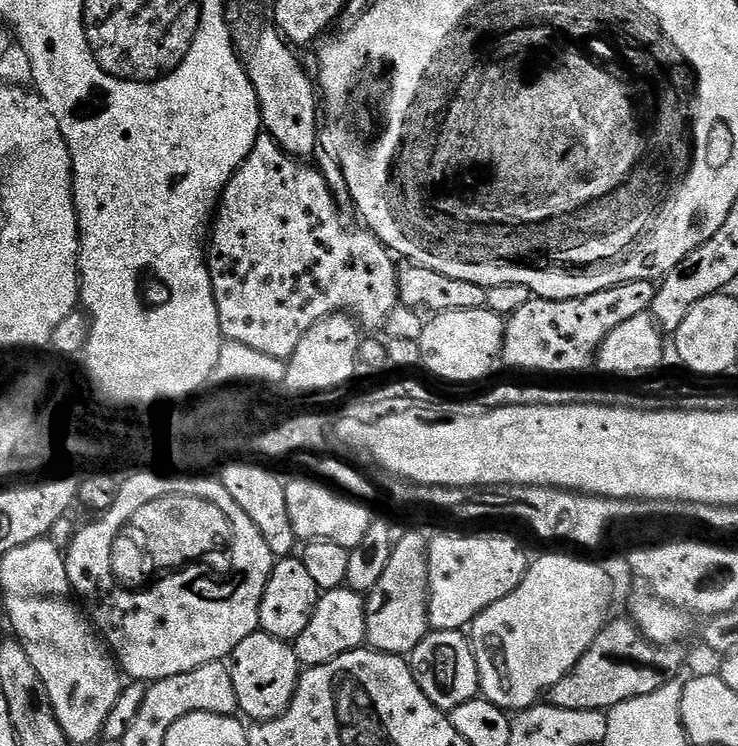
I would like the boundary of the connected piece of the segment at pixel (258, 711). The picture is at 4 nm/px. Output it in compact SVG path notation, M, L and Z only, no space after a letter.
M259 630L234 646L228 669L230 678L234 678L234 694L238 694L240 712L248 715L252 722L273 720L286 711L294 698L302 671L295 647L289 641Z

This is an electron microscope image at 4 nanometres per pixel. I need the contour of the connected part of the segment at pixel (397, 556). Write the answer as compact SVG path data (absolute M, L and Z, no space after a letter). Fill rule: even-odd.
M408 532L392 545L390 562L386 562L386 570L382 578L378 578L374 590L366 593L366 632L364 639L367 647L374 652L385 652L391 656L411 657L414 646L422 642L429 634L428 626L428 542L429 537L420 532Z

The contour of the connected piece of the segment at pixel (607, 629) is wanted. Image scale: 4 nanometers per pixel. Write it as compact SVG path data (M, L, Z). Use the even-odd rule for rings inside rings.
M609 619L603 630L594 638L592 645L586 650L586 654L582 654L580 661L554 687L548 689L546 693L547 703L562 710L604 712L622 702L629 702L632 698L653 694L654 690L662 687L667 680L674 678L680 668L686 664L684 646L680 642L675 644L652 644L637 630L631 619Z

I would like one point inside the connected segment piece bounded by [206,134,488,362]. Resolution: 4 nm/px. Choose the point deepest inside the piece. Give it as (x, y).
(281, 258)

